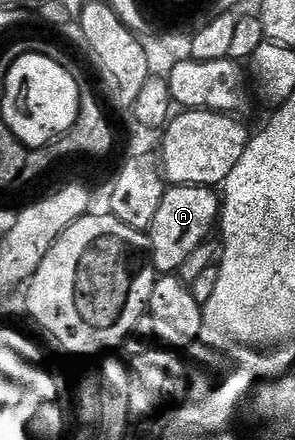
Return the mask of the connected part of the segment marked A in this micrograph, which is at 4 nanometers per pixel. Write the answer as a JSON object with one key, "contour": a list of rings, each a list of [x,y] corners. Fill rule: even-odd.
{"contour":[[[180,184],[167,187],[164,198],[160,202],[160,208],[156,213],[156,218],[148,229],[148,239],[150,250],[154,257],[154,266],[159,273],[174,274],[178,267],[185,265],[190,255],[201,246],[206,240],[206,235],[210,231],[215,231],[220,220],[220,196],[213,187],[200,184]]]}

